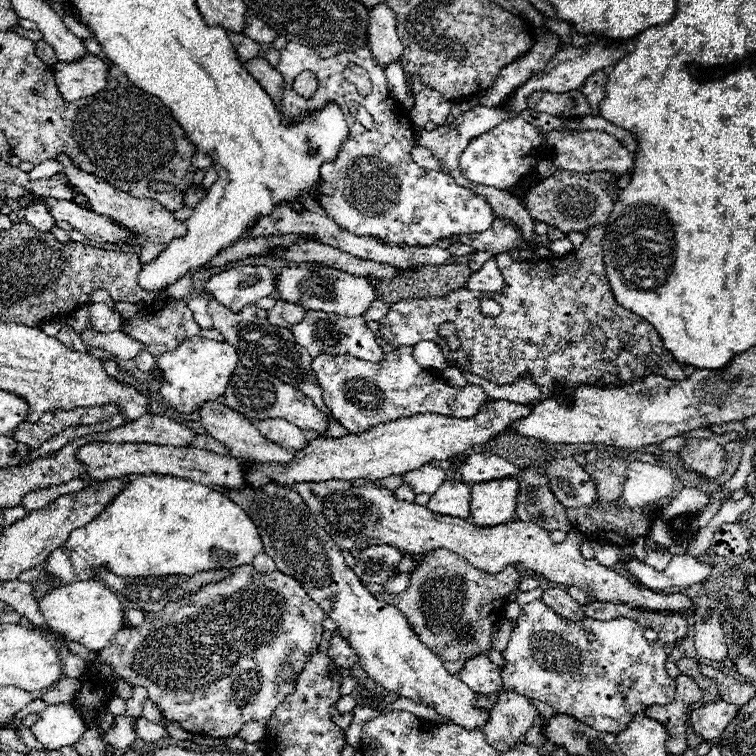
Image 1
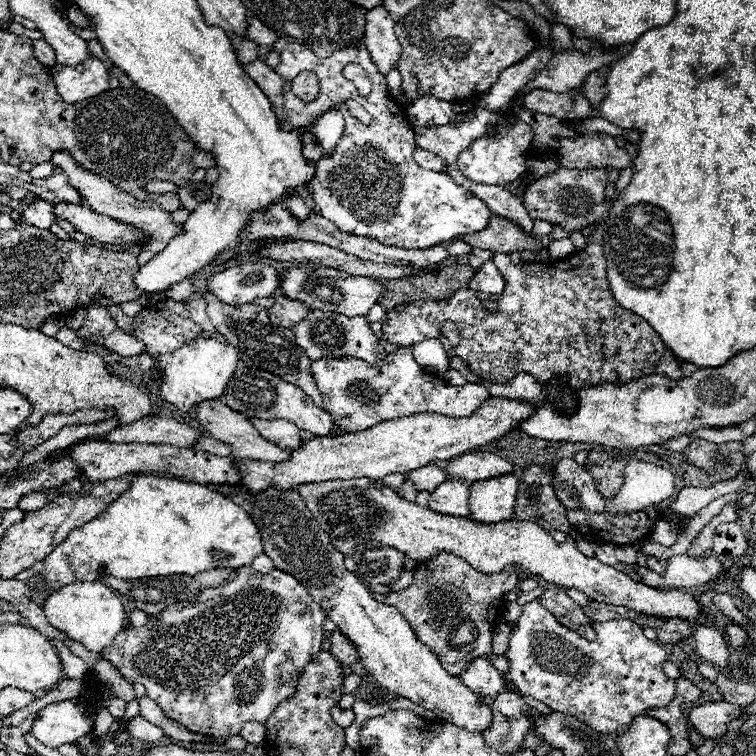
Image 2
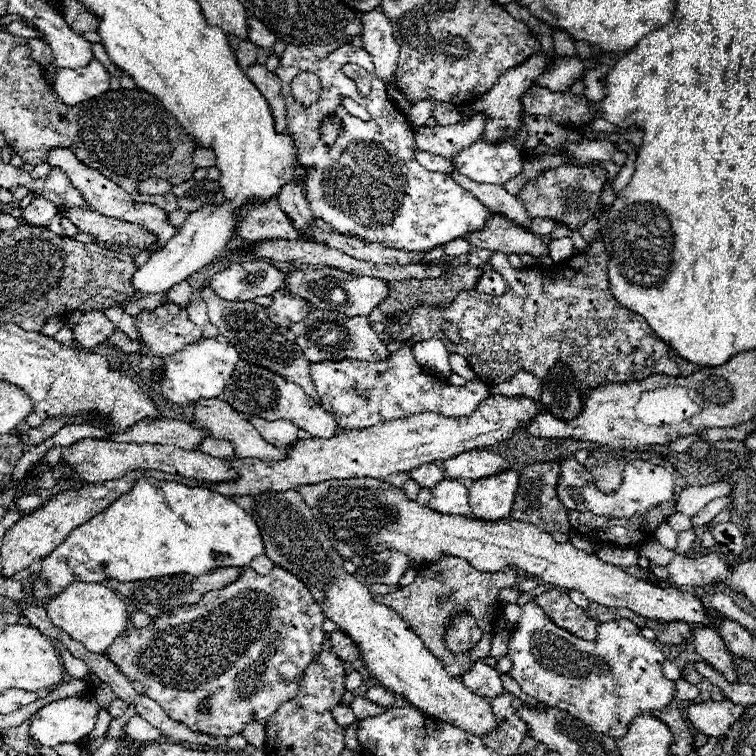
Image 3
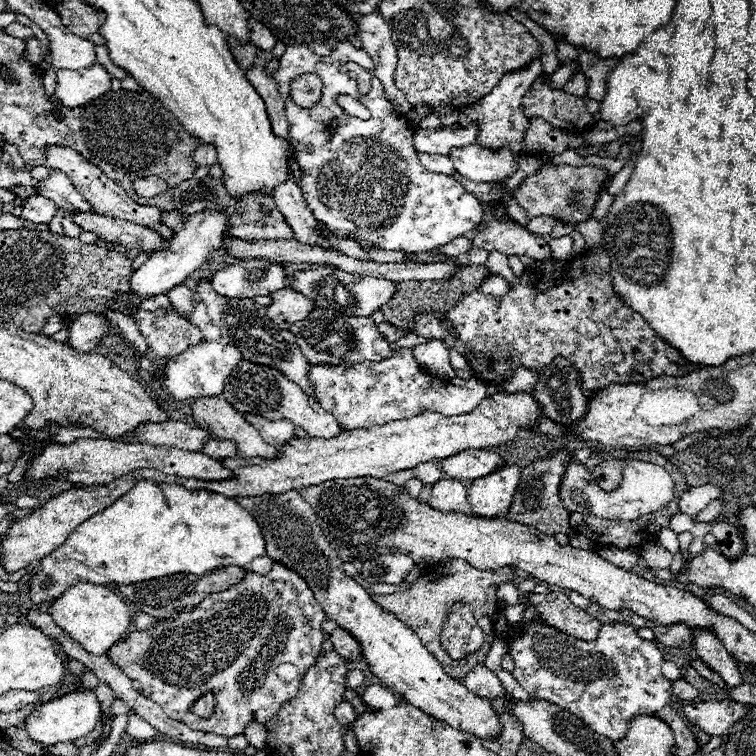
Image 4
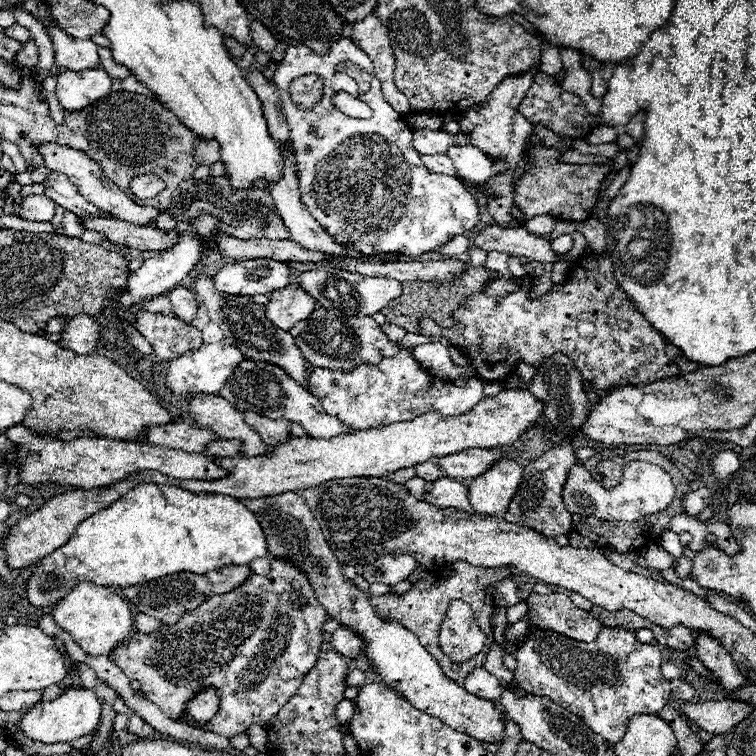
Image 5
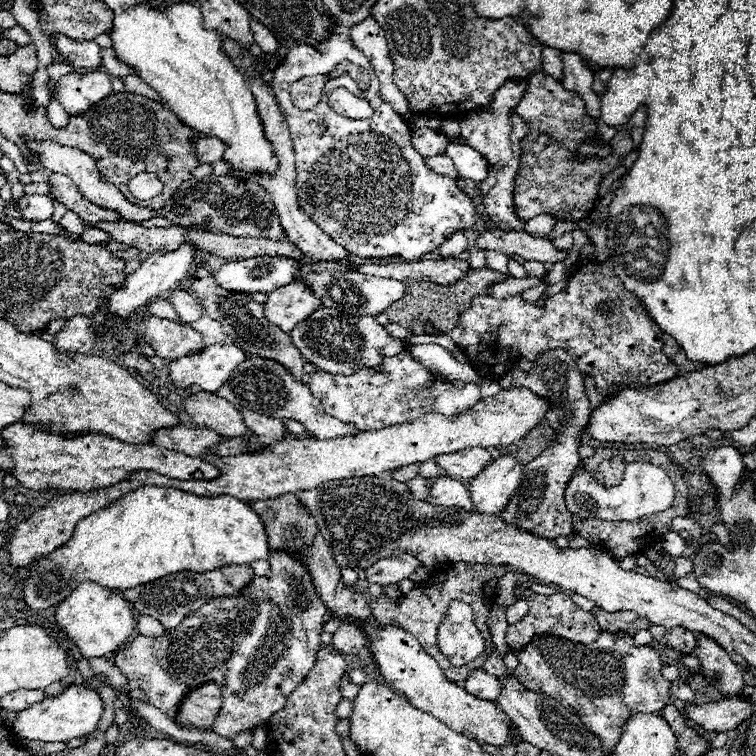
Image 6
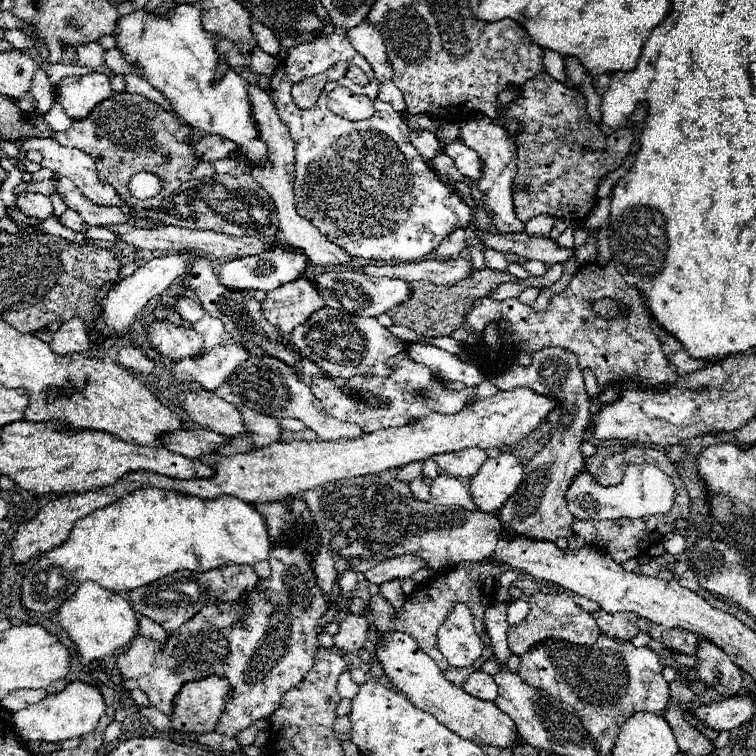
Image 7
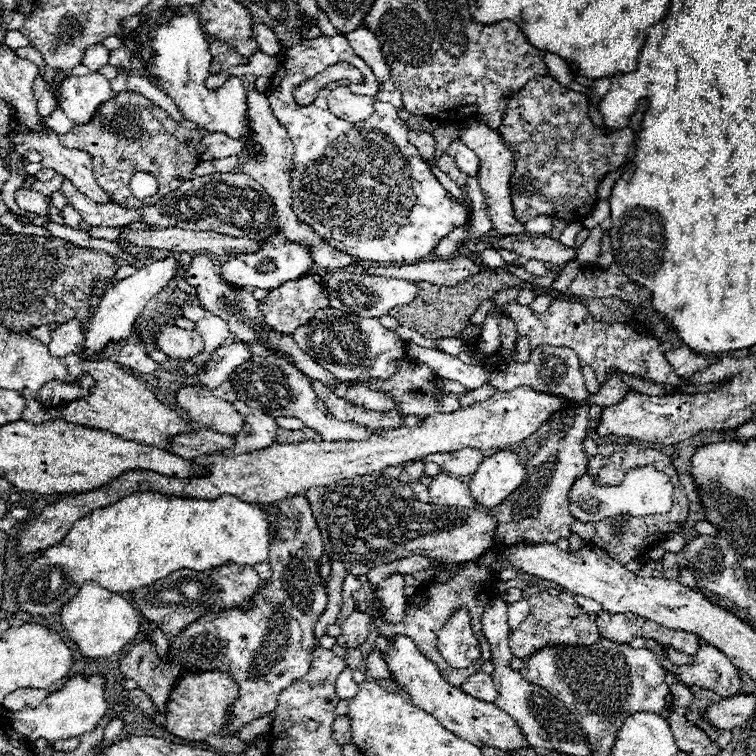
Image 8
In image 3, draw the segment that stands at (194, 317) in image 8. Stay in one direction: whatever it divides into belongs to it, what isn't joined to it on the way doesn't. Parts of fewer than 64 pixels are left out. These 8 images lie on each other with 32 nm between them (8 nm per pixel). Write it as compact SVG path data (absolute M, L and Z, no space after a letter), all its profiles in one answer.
M185 280L170 288L170 290L166 292L166 296L169 300L172 300L174 304L178 304L178 306L188 309L188 306L190 306L190 298L192 298L192 292L192 287Z

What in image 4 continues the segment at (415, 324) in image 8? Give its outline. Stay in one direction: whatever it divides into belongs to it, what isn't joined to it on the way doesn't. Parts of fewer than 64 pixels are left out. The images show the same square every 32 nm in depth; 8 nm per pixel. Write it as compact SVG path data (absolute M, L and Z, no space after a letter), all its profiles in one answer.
M464 266L462 272L458 272L458 276L452 276L450 280L434 280L434 282L416 282L416 280L408 280L408 282L400 282L400 292L398 296L394 296L394 300L390 300L390 304L384 304L380 310L386 316L386 322L400 326L400 328L414 328L414 316L420 312L434 312L436 318L442 322L442 326L452 326L450 320L446 320L446 312L450 308L454 308L464 294L470 294L474 290L480 288L480 284L488 278L490 270L486 266Z

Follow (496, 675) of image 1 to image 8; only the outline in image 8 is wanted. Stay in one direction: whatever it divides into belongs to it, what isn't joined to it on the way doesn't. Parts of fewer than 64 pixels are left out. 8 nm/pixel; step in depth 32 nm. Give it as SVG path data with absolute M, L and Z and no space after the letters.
M476 672L472 674L464 684L462 684L462 690L478 700L486 700L486 702L496 702L496 696L498 696L498 690L494 686L494 680L490 674L482 674L482 672Z

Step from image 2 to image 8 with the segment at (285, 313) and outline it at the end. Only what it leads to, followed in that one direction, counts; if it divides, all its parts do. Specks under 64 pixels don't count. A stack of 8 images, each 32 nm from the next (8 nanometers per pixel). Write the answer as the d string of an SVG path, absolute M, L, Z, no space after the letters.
M306 274L298 280L290 280L278 288L270 290L268 296L258 302L258 310L262 312L264 322L282 334L292 334L298 326L310 322L318 310L328 308L328 306L330 306L330 302L326 298L326 288L322 286L320 274Z

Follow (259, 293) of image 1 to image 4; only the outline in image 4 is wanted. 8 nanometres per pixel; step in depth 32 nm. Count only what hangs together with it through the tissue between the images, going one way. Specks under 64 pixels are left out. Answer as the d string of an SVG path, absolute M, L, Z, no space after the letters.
M238 260L212 276L212 286L228 298L268 296L290 282L286 268L272 260Z

